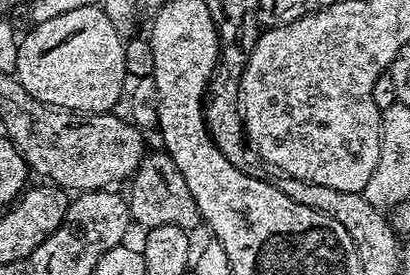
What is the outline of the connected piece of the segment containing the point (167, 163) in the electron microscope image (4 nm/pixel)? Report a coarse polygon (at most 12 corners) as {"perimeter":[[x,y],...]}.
{"perimeter":[[166,152],[145,153],[126,199],[147,230],[201,226],[197,200]]}

